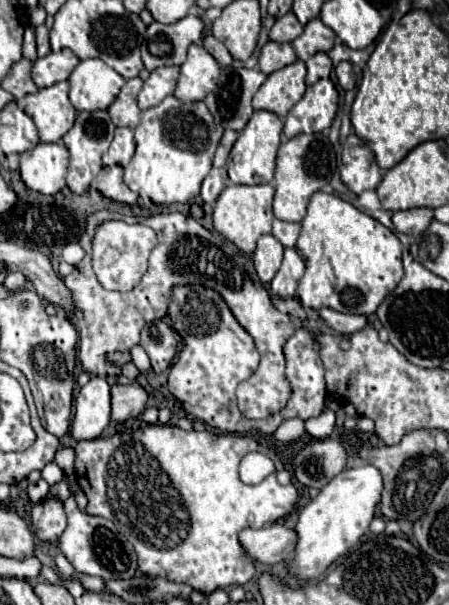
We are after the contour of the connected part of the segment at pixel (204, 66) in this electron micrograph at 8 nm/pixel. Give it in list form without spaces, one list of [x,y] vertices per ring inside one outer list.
[[[193,43],[189,47],[187,61],[181,65],[181,75],[173,95],[183,103],[201,101],[209,91],[213,91],[213,87],[217,87],[219,73],[219,63],[211,57],[211,53],[205,51],[203,45]]]

